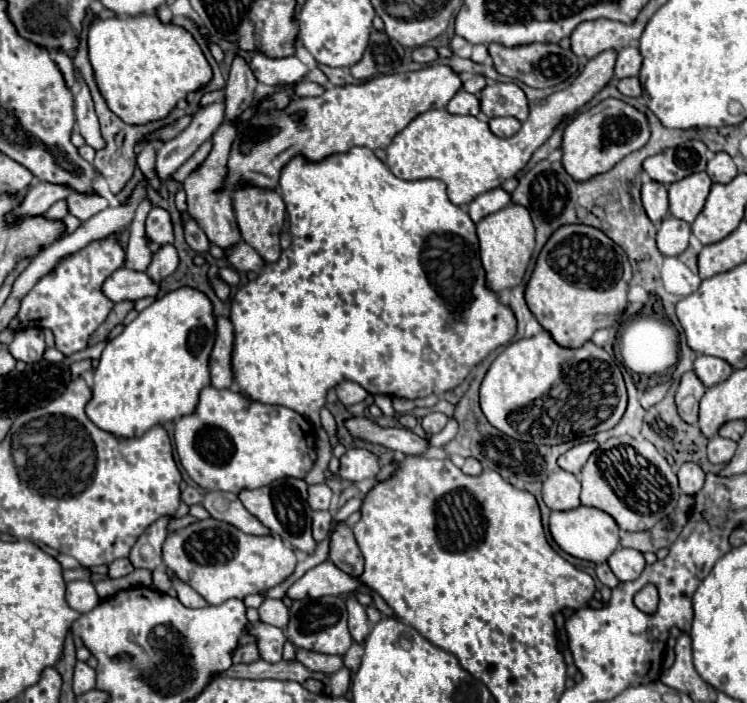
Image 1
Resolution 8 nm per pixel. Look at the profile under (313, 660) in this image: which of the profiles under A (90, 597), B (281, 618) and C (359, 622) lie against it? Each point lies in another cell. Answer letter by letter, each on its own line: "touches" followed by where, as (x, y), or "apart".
A: apart
B: apart
C: apart

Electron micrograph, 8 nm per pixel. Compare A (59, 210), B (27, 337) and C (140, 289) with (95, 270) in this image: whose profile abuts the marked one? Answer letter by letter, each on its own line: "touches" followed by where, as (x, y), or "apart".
A: apart
B: touches (29, 326)
C: touches (104, 280)

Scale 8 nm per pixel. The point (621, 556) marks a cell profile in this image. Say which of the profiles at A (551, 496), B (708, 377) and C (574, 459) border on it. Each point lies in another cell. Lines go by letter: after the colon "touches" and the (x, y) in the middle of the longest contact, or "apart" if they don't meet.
A: apart
B: apart
C: apart

